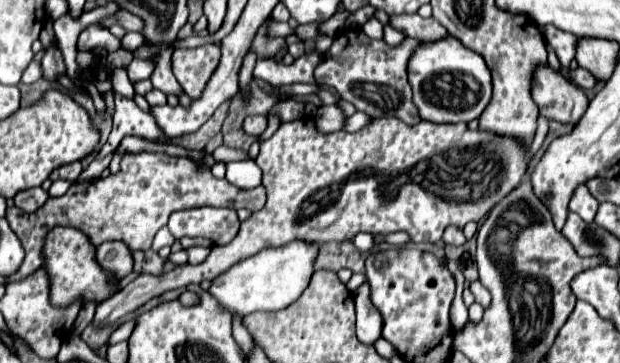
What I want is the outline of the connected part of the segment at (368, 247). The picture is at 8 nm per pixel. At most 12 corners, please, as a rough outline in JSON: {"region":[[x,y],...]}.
{"region":[[359,233],[353,239],[361,253],[369,253],[379,245],[369,233]]}

